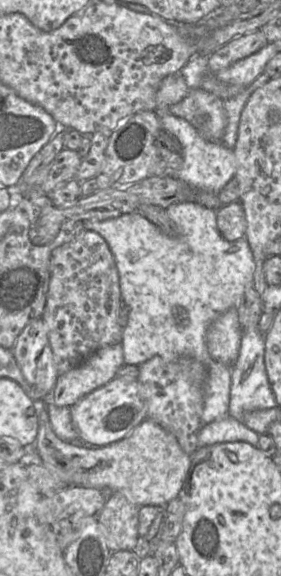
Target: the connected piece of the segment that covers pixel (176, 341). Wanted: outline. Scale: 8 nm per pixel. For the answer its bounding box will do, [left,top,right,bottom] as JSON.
[83,202,260,447]

